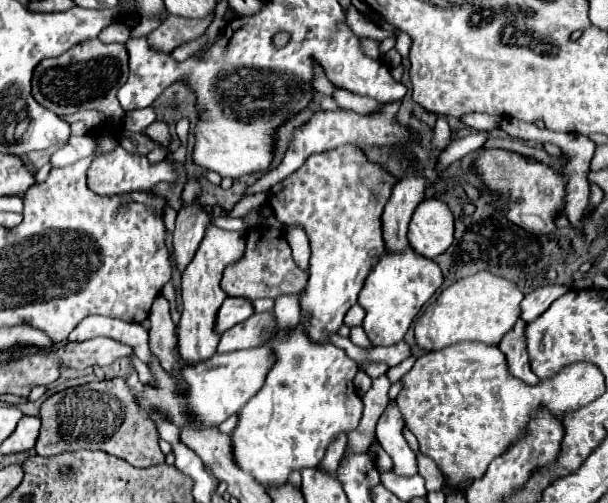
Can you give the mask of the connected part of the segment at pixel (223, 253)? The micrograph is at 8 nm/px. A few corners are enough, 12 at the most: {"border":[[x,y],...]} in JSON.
{"border":[[208,225],[182,273],[178,347],[188,365],[216,353],[224,267],[244,233]]}

